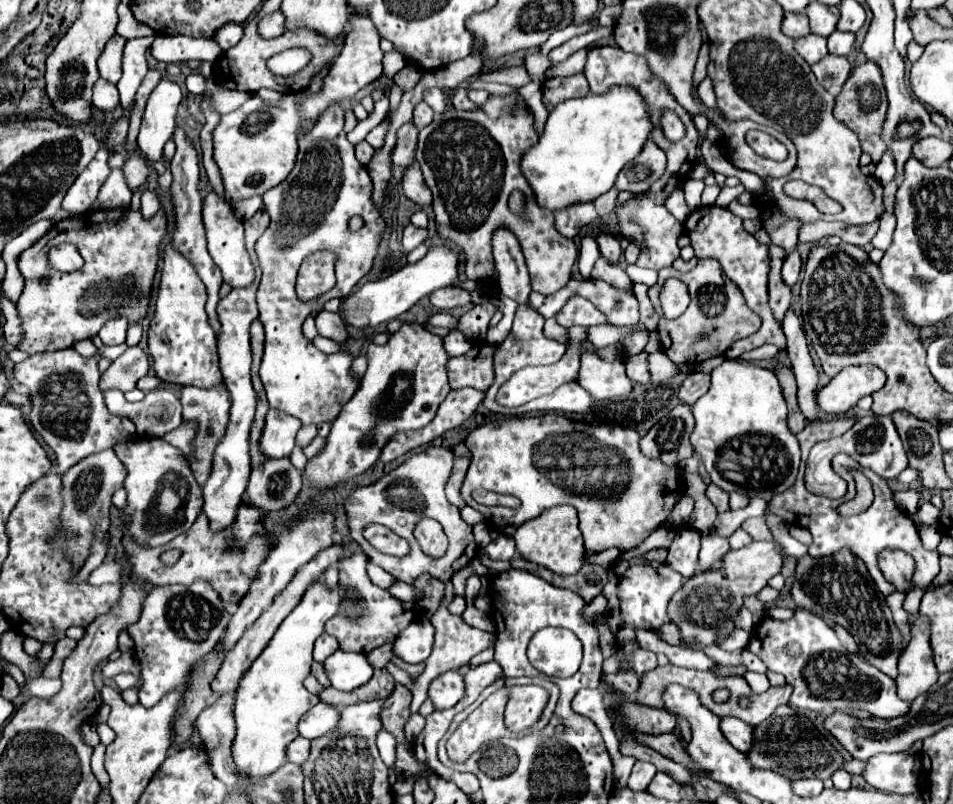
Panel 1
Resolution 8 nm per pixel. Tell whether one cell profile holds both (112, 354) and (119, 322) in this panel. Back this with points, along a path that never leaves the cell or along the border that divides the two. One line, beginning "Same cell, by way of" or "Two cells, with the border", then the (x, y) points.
Two cells, with the border (99, 335), (101, 341), (106, 346), (116, 346), (126, 342)

